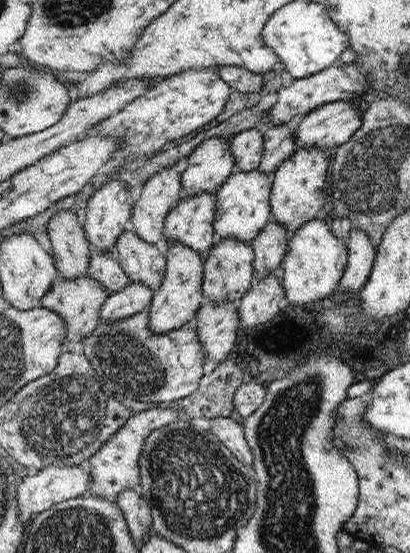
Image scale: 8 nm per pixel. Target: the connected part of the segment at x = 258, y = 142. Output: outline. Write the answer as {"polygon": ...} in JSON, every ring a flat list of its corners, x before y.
{"polygon":[[259,129,242,130,230,140,236,170,252,171,261,164,265,151,264,133]]}

